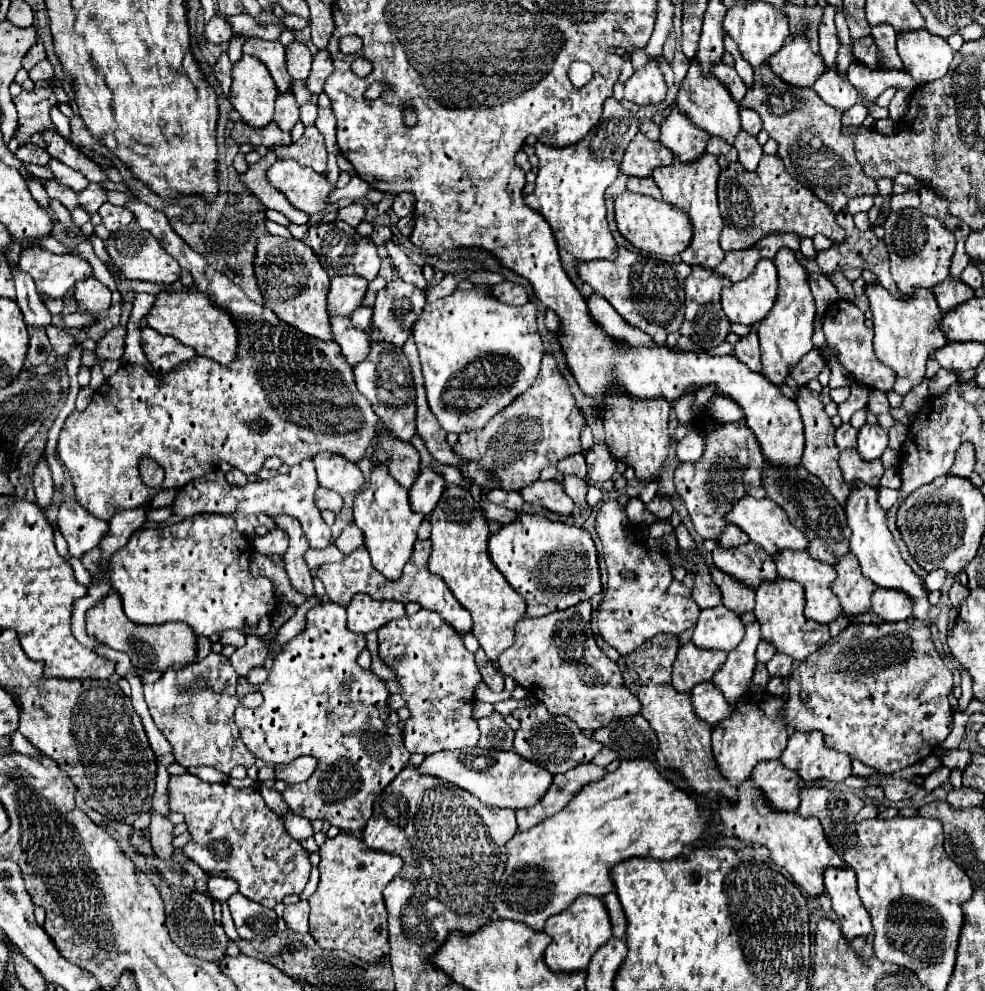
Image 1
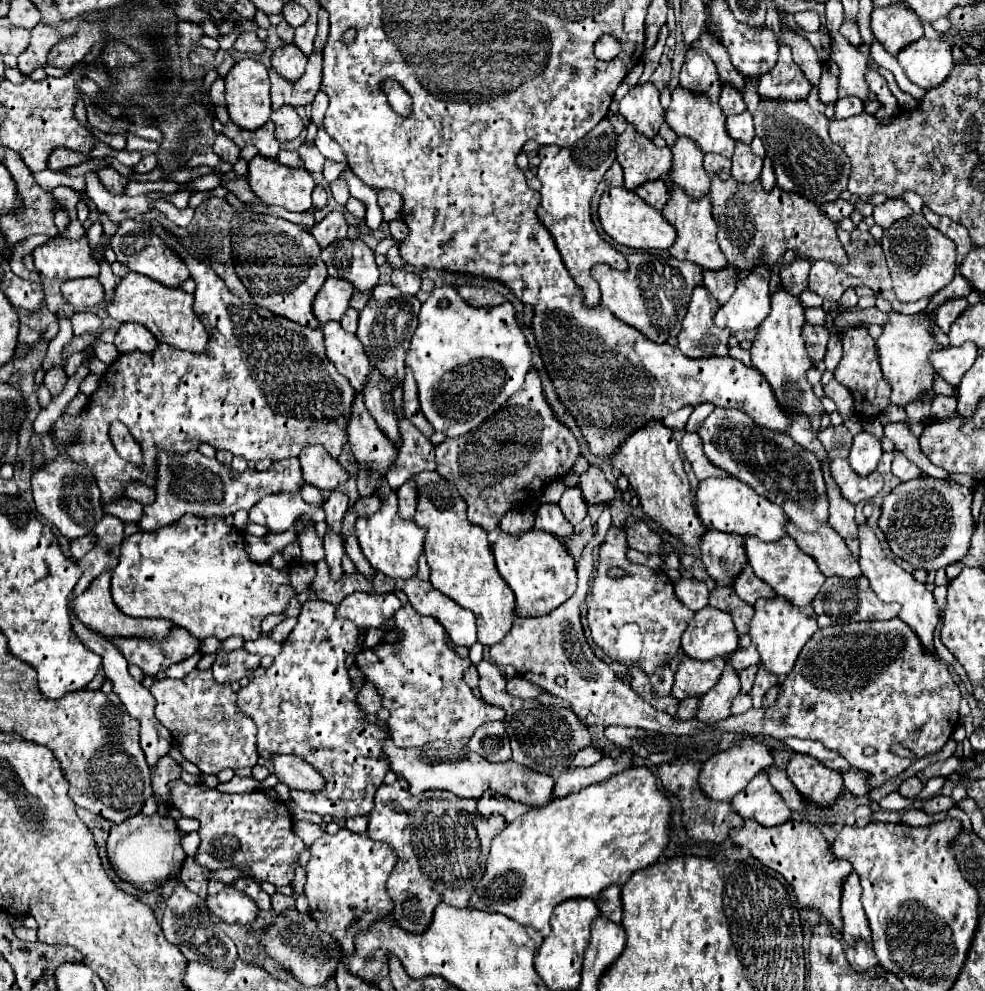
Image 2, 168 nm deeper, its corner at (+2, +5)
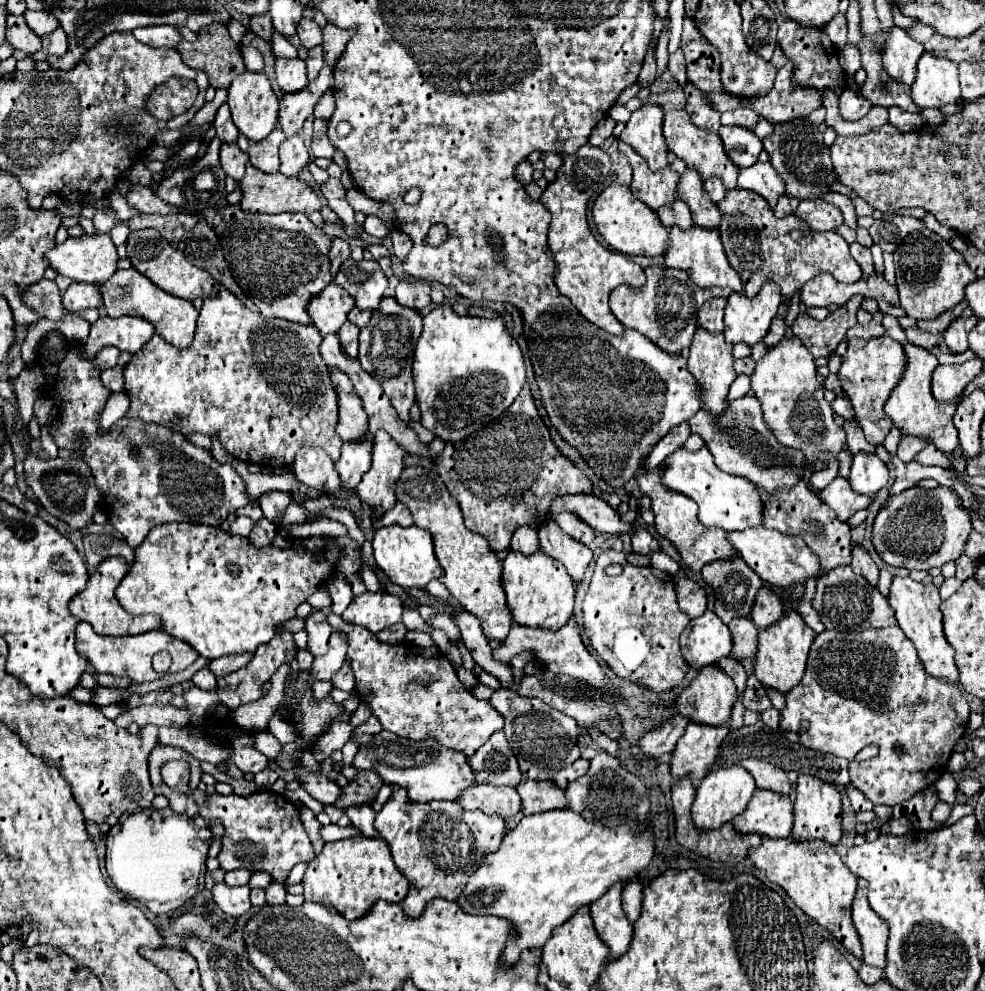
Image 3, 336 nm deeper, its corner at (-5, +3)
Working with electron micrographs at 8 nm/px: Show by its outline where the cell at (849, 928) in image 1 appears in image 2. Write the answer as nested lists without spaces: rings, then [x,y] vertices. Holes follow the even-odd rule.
[[[852,871],[842,887],[842,937],[846,945],[854,945],[858,939],[870,939],[870,925],[866,919],[866,913],[860,903],[860,881],[858,875]]]

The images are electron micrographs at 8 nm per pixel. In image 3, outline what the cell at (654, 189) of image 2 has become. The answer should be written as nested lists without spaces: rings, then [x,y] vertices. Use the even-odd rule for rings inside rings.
[[[677,199],[675,203],[671,203],[671,207],[663,207],[657,211],[661,223],[665,227],[679,227],[681,231],[687,231],[693,227],[693,221],[691,221],[691,211],[689,207]]]

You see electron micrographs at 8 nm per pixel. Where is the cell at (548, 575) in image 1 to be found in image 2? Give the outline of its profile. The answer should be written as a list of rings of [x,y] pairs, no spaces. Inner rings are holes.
[[[536,527],[522,531],[522,535],[502,531],[492,545],[492,553],[502,579],[516,595],[516,615],[546,615],[570,599],[576,591],[576,561],[568,547],[552,533]]]

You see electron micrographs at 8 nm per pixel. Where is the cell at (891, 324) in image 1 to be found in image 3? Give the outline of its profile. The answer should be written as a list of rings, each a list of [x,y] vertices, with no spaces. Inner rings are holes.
[[[903,345],[907,351],[907,371],[899,381],[899,387],[891,393],[891,399],[885,403],[885,415],[893,421],[893,425],[901,431],[901,435],[911,435],[933,443],[941,453],[951,453],[959,447],[957,429],[953,425],[955,407],[939,407],[935,399],[931,399],[931,373],[939,365],[937,357],[925,351],[923,347]]]

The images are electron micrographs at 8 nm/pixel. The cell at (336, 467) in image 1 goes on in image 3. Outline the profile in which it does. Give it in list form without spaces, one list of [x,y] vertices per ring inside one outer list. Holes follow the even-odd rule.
[[[303,447],[297,451],[293,461],[293,475],[299,483],[319,493],[335,493],[341,485],[339,473],[335,471],[331,457],[317,447]]]

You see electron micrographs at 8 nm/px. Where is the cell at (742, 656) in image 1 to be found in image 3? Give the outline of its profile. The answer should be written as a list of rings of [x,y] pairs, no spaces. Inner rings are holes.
[[[689,723],[673,751],[671,759],[673,779],[689,777],[697,785],[715,767],[719,747],[727,733],[729,723],[727,727],[699,727],[697,723]]]

